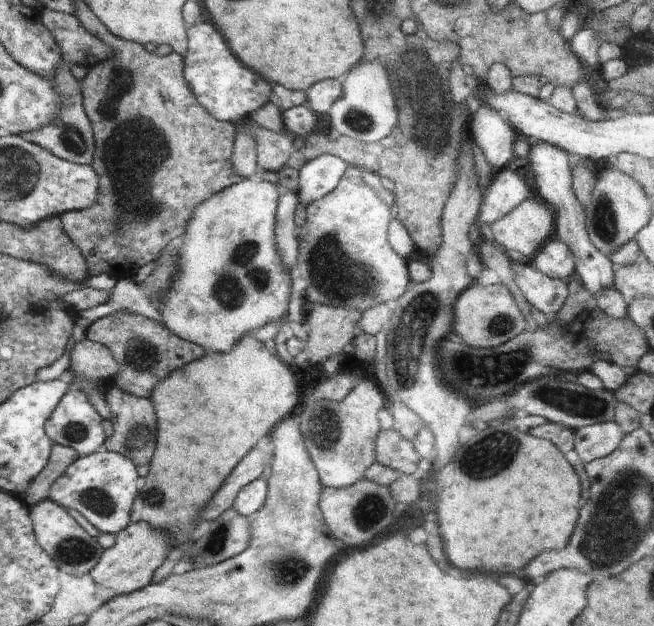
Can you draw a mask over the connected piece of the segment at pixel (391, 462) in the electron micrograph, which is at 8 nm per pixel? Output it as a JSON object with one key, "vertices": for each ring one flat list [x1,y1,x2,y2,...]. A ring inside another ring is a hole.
{"vertices":[[384,429,375,442,376,462,399,470,404,475,414,474,421,456,412,441,406,440,397,430]]}

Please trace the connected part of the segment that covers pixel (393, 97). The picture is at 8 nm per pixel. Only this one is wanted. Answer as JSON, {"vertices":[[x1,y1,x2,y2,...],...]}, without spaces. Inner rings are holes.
{"vertices":[[358,62,344,80,342,96,332,104,327,112,333,134,340,134,362,142,378,142,392,134,402,112,398,108,398,96,392,91,389,72,383,62]]}

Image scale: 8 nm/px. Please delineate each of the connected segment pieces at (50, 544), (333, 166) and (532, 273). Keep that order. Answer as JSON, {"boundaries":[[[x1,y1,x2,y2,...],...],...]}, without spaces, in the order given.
{"boundaries":[[[49,498,40,503,29,506,30,518,34,524,34,534,38,544,50,554,57,567,75,577,88,575,98,564,104,548,101,547,96,537,92,537,70,515,63,506,56,504]],[[330,153,308,160,299,170,299,202,308,206,332,192,347,166,343,158]],[[529,261,526,264,513,262,512,269,514,273,516,273,515,281,518,288,522,290,524,298,526,298,534,308,537,308,540,313,546,314,548,318,559,312,568,296,567,280,542,274,542,272,532,266]]]}

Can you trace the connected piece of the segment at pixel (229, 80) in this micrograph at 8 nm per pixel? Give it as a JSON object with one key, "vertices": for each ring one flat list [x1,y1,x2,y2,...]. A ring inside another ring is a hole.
{"vertices":[[206,22,188,28,188,49,183,56,183,75,196,100,219,121,240,123,262,105,273,101,272,87,246,68,224,44,222,34]]}

